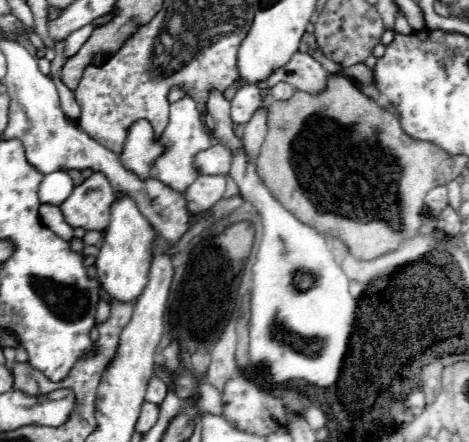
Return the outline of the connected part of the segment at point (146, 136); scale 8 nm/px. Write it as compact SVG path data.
M138 120L128 130L124 152L120 154L120 158L128 170L138 174L140 178L150 178L152 164L156 156L160 156L160 152L164 152L164 148L158 140L154 140L152 126L146 120Z

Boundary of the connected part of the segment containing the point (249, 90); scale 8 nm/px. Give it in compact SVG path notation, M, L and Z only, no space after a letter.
M244 84L242 88L238 88L234 100L230 102L234 124L246 124L264 106L264 98L260 92L262 90L256 84Z

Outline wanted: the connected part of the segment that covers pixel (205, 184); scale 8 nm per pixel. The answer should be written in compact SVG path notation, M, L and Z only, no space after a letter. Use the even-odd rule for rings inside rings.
M198 176L186 190L188 208L192 212L202 212L212 208L224 198L226 176Z

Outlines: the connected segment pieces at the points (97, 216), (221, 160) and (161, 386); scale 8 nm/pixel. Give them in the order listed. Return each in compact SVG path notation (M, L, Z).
M94 172L74 188L60 210L72 228L80 226L84 230L102 232L110 224L110 206L116 202L116 198L118 196L110 188L106 176Z
M214 144L204 152L198 152L194 158L194 166L200 174L228 174L232 154L222 144Z
M152 378L150 384L148 384L148 392L146 392L146 402L152 402L152 404L162 404L164 398L168 394L168 386L160 380L160 378Z

